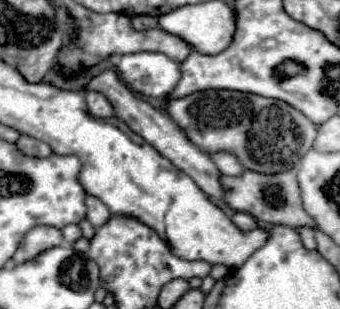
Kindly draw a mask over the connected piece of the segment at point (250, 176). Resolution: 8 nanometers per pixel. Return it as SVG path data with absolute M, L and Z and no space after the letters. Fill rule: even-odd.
M290 167L288 171L276 173L276 175L260 175L258 171L244 169L238 177L220 175L220 185L224 187L224 201L234 211L244 211L256 217L258 221L270 223L270 225L286 225L292 229L300 227L312 227L316 229L316 221L304 211L302 199L300 199L300 187L296 195L296 167Z

